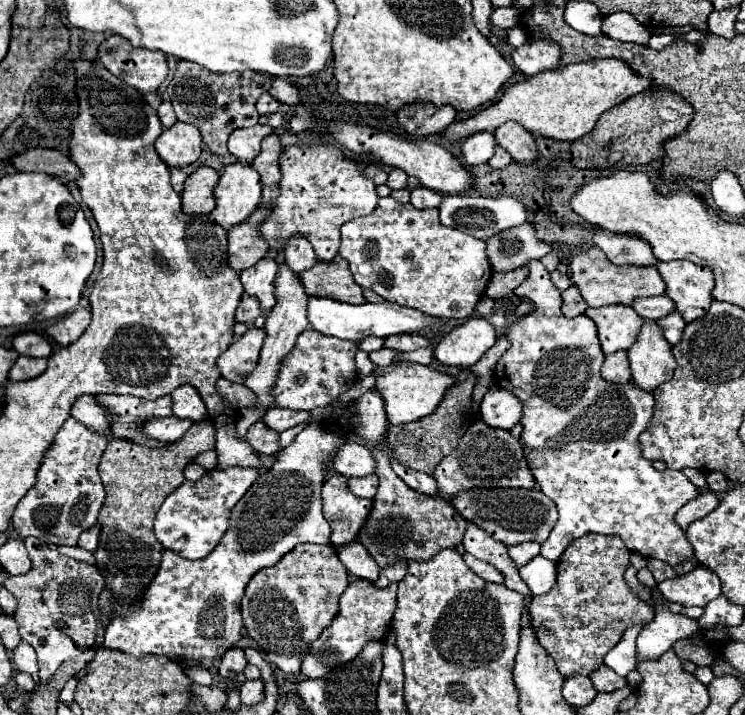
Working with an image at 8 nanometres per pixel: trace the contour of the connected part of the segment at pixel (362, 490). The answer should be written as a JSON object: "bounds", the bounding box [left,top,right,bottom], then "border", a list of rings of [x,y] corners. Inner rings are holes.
{"bounds":[349,474,379,498],"border":[[[369,474],[365,478],[349,478],[349,490],[361,498],[373,498],[377,486],[379,486],[379,478],[375,474]]]}

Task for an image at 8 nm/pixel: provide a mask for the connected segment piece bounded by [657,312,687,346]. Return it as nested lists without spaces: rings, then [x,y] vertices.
[[[673,312],[673,314],[657,320],[657,322],[665,330],[665,338],[669,340],[671,346],[675,346],[677,342],[681,342],[681,334],[683,334],[683,330],[685,330],[687,324],[685,324],[685,320],[681,318],[679,312]]]

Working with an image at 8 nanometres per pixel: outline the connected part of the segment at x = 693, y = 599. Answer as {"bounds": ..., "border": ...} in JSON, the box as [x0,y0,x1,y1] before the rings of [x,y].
{"bounds":[659,566,721,608],"border":[[[697,566],[685,576],[659,582],[659,592],[671,602],[703,608],[721,594],[721,582],[715,572],[705,566]]]}

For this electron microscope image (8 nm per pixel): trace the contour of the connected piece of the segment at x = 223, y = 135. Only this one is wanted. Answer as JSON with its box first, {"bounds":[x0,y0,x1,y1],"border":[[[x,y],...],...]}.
{"bounds":[167,60,271,156],"border":[[[181,60],[177,64],[175,76],[167,86],[169,100],[175,108],[175,114],[181,122],[193,124],[201,130],[203,142],[209,146],[213,154],[227,156],[229,150],[225,146],[229,134],[237,128],[255,126],[259,120],[259,112],[255,110],[255,102],[261,94],[265,94],[271,86],[271,78],[267,74],[245,72],[245,74],[213,74],[195,62]]]}

